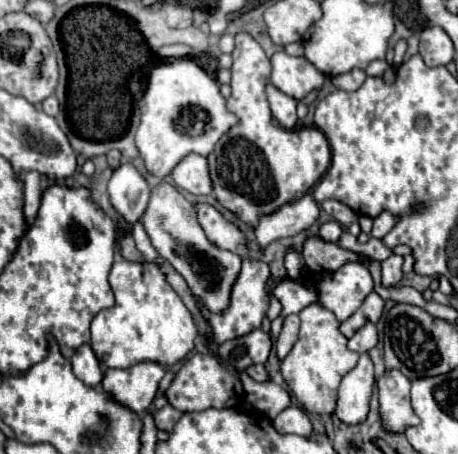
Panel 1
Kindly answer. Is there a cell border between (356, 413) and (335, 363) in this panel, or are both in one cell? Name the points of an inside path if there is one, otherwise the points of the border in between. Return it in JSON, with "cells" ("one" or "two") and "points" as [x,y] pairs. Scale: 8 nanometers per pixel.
{"cells":"two","points":[[334,417],[339,385],[343,377],[351,369],[355,368],[360,354]]}

